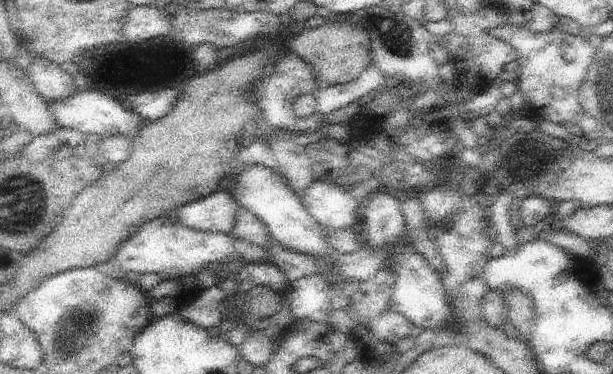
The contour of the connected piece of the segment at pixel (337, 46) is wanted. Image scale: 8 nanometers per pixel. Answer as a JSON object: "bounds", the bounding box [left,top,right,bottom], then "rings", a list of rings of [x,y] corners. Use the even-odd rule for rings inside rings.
{"bounds":[289,21,373,95],"rings":[[[328,21],[315,29],[305,28],[289,42],[289,50],[309,63],[309,67],[313,67],[313,75],[319,85],[315,89],[315,95],[321,89],[358,79],[373,63],[369,33],[359,25],[351,25],[347,21]]]}

